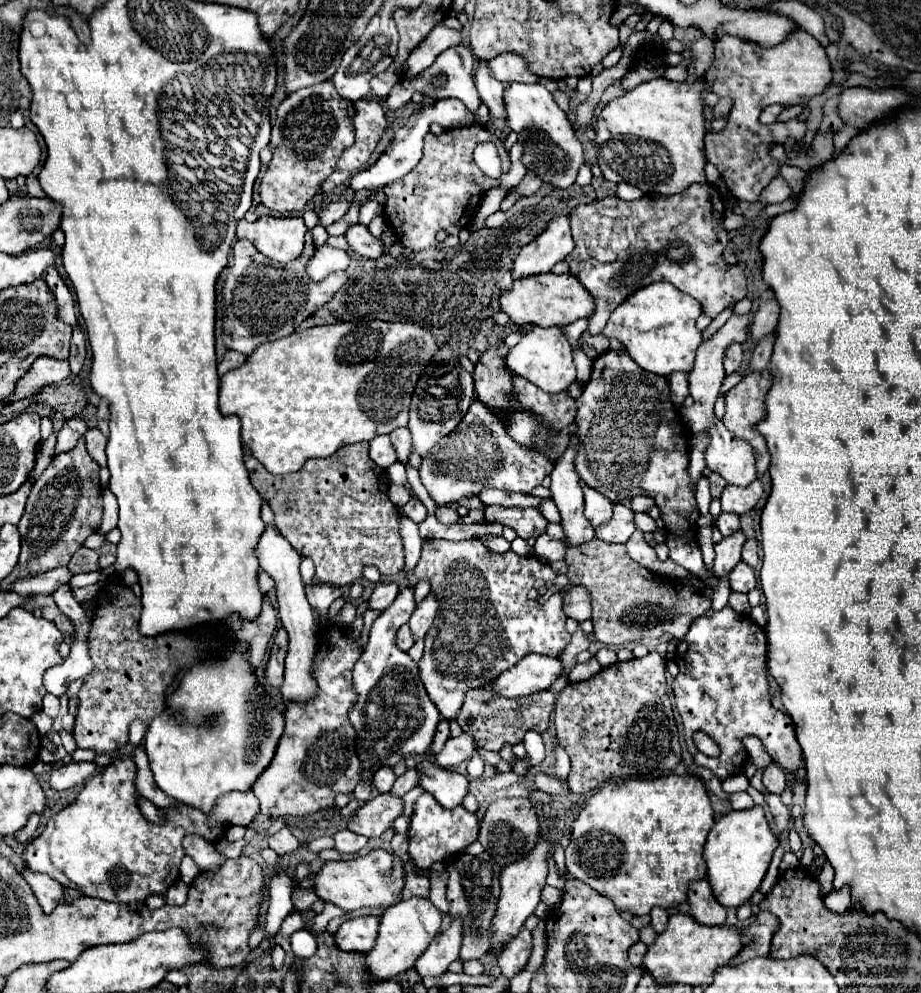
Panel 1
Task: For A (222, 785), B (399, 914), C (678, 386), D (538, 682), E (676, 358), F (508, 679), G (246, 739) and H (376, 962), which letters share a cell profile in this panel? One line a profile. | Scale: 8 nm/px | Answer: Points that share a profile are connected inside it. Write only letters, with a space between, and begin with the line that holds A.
A G
B H
C
D F
E

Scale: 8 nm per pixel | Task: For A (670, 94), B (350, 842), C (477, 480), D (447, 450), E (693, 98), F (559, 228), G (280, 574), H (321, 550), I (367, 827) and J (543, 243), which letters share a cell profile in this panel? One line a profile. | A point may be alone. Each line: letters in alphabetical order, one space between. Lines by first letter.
A E
B
C D
F J
G
H
I

